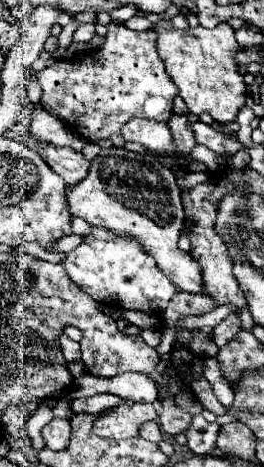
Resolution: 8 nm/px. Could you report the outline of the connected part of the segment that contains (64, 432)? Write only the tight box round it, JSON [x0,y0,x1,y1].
[42,417,70,451]

